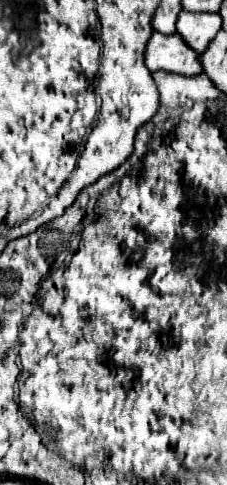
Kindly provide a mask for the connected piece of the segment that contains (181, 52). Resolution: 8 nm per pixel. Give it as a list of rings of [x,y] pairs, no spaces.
[[[154,31],[146,45],[144,63],[150,71],[164,69],[178,75],[202,75],[202,61],[198,61],[198,57],[202,55],[190,49],[178,33],[162,35]]]

